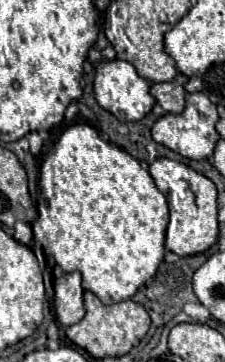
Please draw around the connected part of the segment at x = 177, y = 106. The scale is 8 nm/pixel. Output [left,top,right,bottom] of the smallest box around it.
[150,80,184,114]

